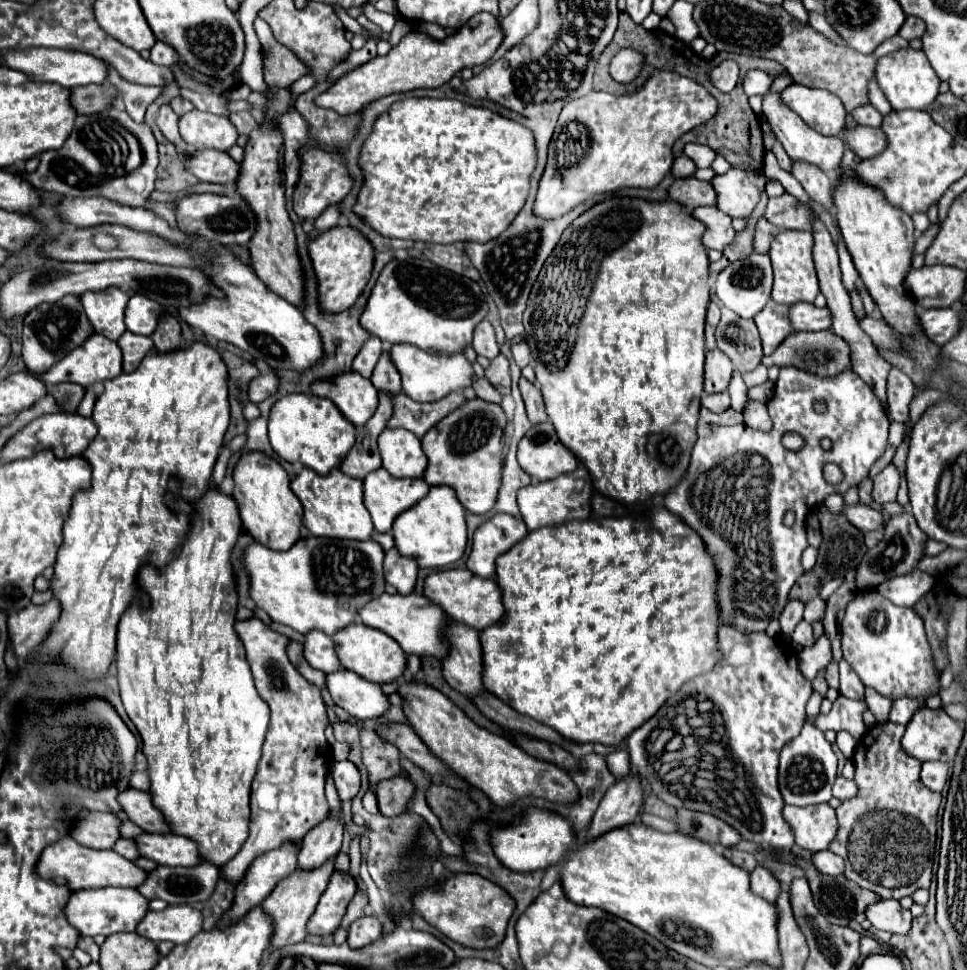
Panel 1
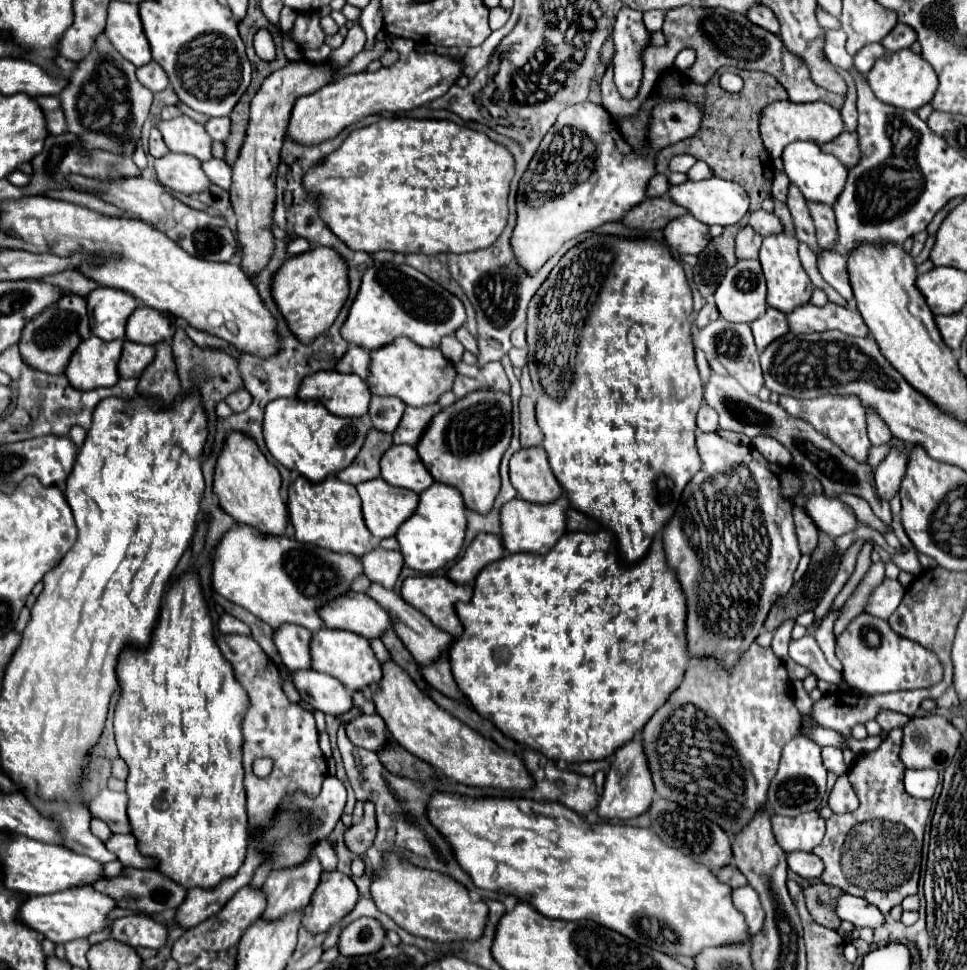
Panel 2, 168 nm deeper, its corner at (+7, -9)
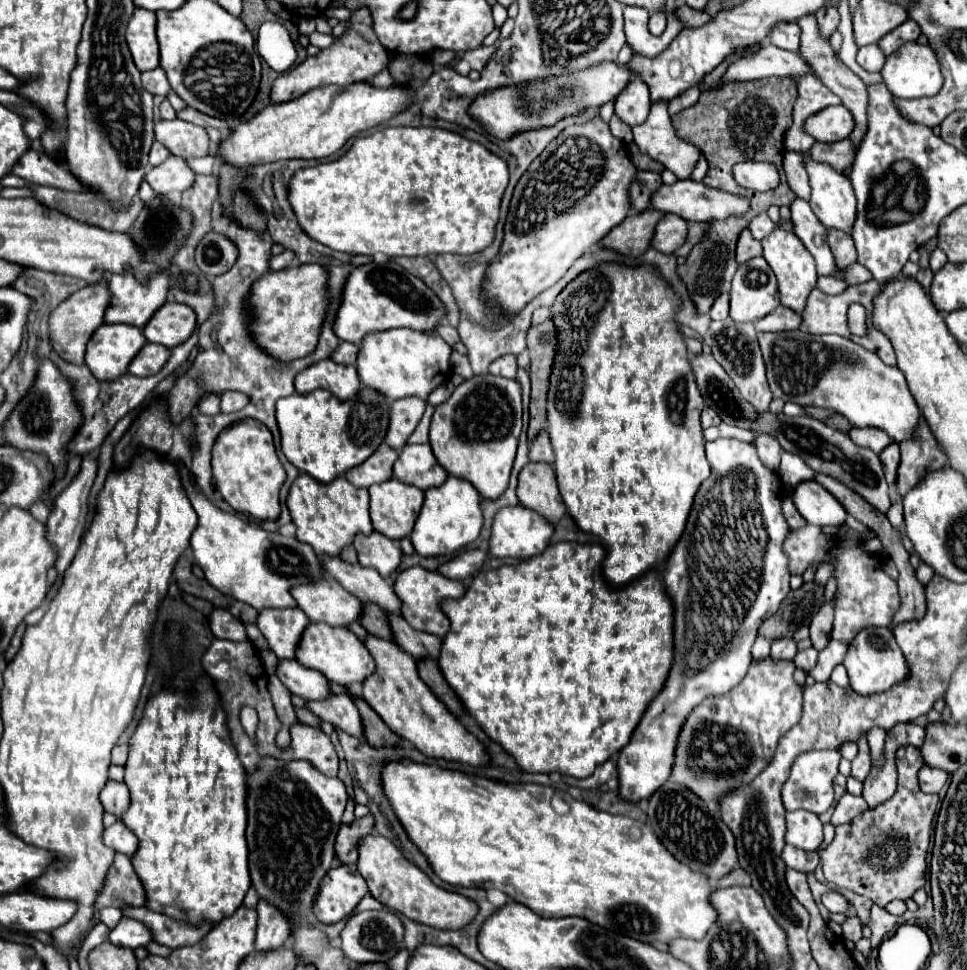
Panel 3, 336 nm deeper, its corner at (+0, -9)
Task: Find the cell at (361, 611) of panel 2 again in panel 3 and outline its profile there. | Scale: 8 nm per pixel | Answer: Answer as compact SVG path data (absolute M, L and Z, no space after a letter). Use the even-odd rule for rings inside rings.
M329 576L291 588L291 596L311 622L347 626L361 616L361 600Z

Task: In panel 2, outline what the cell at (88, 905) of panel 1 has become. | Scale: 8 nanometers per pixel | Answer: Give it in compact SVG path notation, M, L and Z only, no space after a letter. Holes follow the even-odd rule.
M72 888L68 892L56 892L56 896L30 896L20 908L18 918L30 928L42 932L54 944L66 944L102 932L110 924L110 912L114 908L118 908L116 900L104 892L94 888Z

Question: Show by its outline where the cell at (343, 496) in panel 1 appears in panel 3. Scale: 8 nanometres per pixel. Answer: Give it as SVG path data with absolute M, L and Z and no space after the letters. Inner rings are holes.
M299 474L289 488L287 508L293 524L297 526L297 540L309 544L319 556L335 556L341 552L341 548L353 542L357 532L373 532L369 520L369 492L365 488L351 486L347 478L335 478L331 484L321 484L309 474Z

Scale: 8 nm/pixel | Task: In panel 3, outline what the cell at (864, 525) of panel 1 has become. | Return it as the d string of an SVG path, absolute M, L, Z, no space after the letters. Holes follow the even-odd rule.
M815 480L801 482L793 488L793 504L799 514L815 526L843 526L847 512L845 508Z

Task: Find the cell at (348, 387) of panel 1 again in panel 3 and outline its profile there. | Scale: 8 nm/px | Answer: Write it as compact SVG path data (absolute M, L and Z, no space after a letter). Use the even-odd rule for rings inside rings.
M327 358L311 364L295 376L295 392L307 394L317 388L329 390L339 400L349 400L359 390L359 376L355 372L355 366L337 364Z

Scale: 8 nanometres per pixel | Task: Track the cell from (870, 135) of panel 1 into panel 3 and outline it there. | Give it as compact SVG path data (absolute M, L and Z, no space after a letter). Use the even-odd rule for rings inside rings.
M841 140L841 142L831 142L831 144L815 142L811 146L811 150L809 150L809 156L813 160L829 164L837 172L841 172L843 168L853 164L853 160L855 160L855 146L851 144L851 140Z

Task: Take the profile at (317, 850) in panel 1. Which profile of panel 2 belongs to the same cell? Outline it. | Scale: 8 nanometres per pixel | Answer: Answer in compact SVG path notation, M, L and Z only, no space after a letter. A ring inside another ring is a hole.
M308 858L306 862L292 868L278 868L270 872L264 882L264 892L268 894L268 906L262 914L266 920L276 920L286 912L306 908L310 904L312 892L316 890L322 874L322 864L318 858Z

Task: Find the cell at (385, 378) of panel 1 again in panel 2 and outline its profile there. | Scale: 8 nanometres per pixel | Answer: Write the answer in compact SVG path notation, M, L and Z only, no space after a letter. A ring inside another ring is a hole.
M372 394L370 402L370 420L374 428L382 432L394 432L400 416L404 412L404 402L400 398L390 398L390 396L376 396Z

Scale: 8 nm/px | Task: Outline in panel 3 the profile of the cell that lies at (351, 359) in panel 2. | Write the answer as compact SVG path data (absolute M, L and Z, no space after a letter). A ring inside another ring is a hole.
M341 342L335 350L335 354L331 354L331 358L335 362L341 362L341 364L355 364L355 358L357 358L357 346L351 344L351 342Z

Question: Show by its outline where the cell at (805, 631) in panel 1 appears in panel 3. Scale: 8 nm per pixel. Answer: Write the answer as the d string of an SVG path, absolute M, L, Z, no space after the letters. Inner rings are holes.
M807 648L807 650L803 650L803 652L797 652L795 658L793 658L793 662L795 662L797 668L809 672L809 670L817 664L817 654L819 654L819 652L817 652L815 648Z

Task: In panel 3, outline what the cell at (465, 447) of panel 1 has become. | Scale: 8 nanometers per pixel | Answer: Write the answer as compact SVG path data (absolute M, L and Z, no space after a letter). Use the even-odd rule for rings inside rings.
M493 374L473 376L461 382L451 398L435 408L429 444L449 474L469 480L483 498L491 500L507 488L521 434L521 414L521 386L517 380Z

